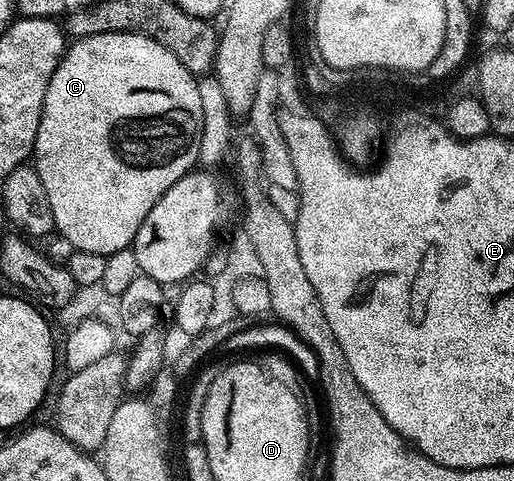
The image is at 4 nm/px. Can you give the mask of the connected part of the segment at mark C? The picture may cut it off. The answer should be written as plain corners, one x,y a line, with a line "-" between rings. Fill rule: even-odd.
110,33
109,35
93,35
92,37
80,37
68,44
63,58
59,60
57,71
53,71
53,79
49,79
49,87
45,91
45,103
41,123
37,127
37,139
35,140
35,152
33,154
33,168
45,187
45,196
49,199
49,207
53,207
53,223
55,233
63,236
68,241
71,249
81,251
93,251
94,253
109,254
113,251
132,248
135,244
135,236
145,223
145,215
153,211
157,199
177,183
186,173
196,168
199,160
199,148
202,135
202,111
201,103
205,99
205,93
199,90
196,74
184,67
181,59
173,55
161,43
149,39
140,33

